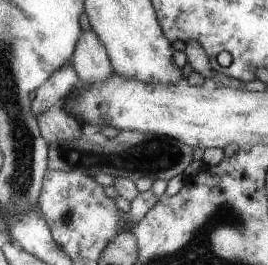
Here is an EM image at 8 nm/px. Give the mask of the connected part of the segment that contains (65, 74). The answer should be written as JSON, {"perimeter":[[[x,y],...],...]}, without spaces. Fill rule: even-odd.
{"perimeter":[[[72,61],[66,62],[63,68],[54,72],[40,87],[35,89],[32,110],[35,116],[44,113],[50,106],[60,104],[60,101],[79,83],[79,77],[73,68]]]}

